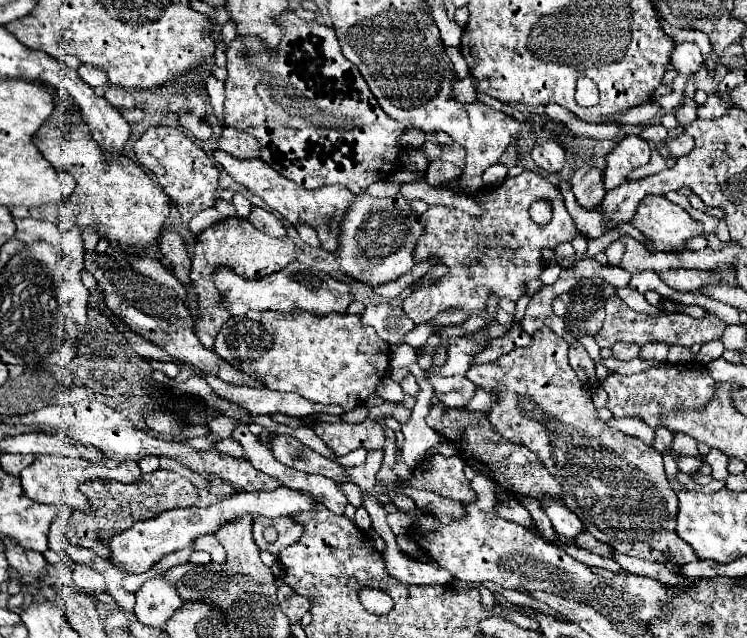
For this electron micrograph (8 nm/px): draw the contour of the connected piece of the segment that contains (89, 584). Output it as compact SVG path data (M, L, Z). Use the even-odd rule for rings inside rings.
M74 564L72 566L72 574L74 574L74 584L80 592L84 594L102 594L106 592L106 586L104 586L104 578L100 572L96 572L94 568L90 566L84 566L84 564Z

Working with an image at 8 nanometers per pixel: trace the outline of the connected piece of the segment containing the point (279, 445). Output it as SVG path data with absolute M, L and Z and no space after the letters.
M274 436L272 440L272 454L278 462L284 466L310 472L310 474L322 474L328 476L334 482L350 482L350 476L346 474L346 468L340 466L334 460L328 460L320 454L314 454L310 448L306 448L302 442L290 436Z

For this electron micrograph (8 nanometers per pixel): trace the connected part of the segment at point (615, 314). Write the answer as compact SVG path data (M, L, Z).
M610 296L610 300L606 300L606 320L602 326L602 332L598 332L596 342L600 348L610 348L616 342L634 342L638 346L644 346L648 342L664 342L668 346L678 344L678 346L692 346L692 344L704 344L710 340L720 340L722 332L724 332L726 324L716 318L716 316L706 316L706 318L692 318L688 314L666 314L662 312L660 316L652 318L640 312L630 310L628 306L624 306L624 302L616 296Z

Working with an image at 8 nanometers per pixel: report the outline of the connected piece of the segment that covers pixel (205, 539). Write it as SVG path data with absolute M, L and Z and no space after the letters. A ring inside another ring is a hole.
M200 536L200 540L194 540L194 548L208 552L216 564L222 564L222 560L226 558L224 548L218 544L214 536Z

